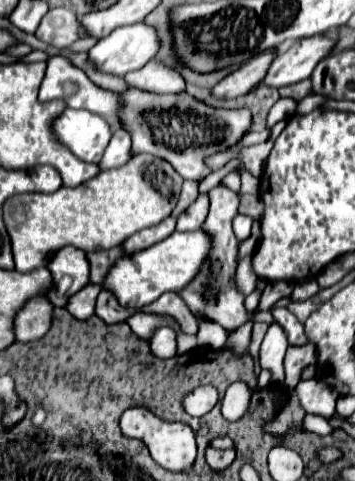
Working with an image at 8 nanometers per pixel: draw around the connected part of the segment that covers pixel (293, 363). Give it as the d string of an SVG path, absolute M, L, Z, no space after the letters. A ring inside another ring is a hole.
M289 346L287 356L285 356L283 388L293 390L301 380L301 372L307 366L315 366L315 362L317 362L315 346Z

